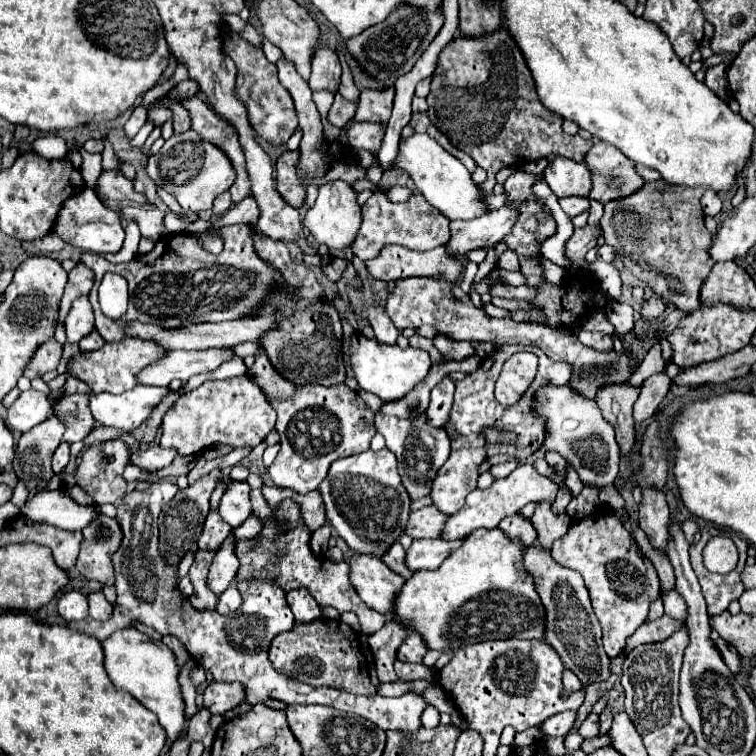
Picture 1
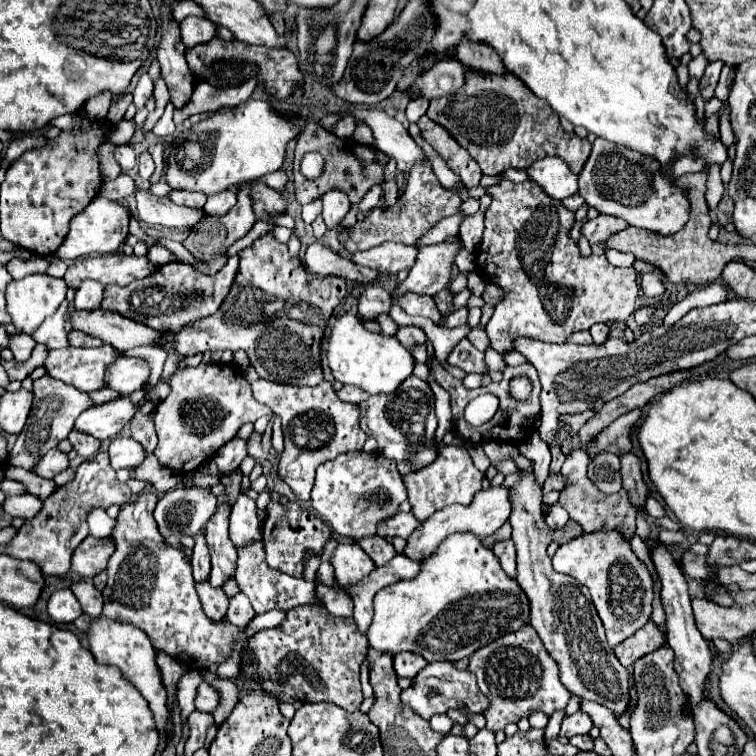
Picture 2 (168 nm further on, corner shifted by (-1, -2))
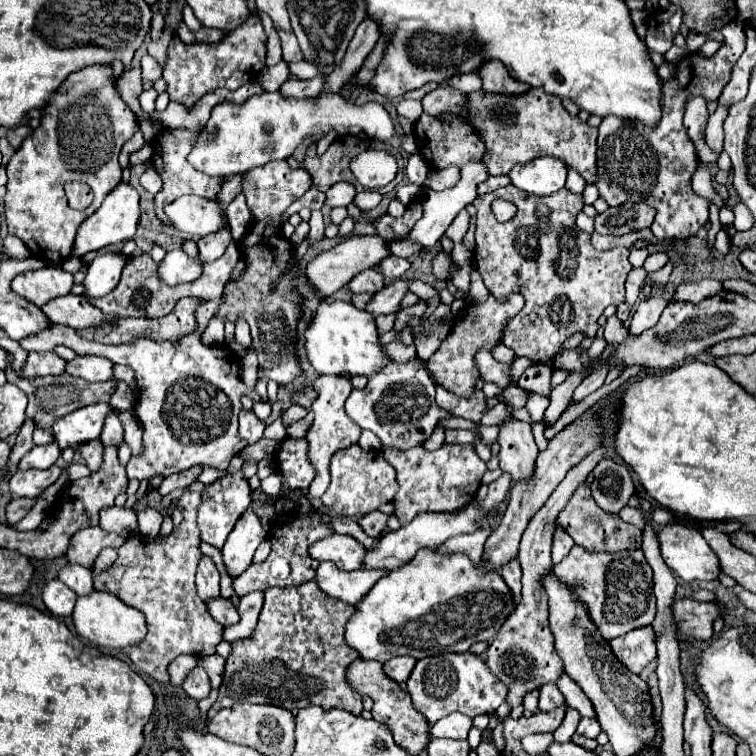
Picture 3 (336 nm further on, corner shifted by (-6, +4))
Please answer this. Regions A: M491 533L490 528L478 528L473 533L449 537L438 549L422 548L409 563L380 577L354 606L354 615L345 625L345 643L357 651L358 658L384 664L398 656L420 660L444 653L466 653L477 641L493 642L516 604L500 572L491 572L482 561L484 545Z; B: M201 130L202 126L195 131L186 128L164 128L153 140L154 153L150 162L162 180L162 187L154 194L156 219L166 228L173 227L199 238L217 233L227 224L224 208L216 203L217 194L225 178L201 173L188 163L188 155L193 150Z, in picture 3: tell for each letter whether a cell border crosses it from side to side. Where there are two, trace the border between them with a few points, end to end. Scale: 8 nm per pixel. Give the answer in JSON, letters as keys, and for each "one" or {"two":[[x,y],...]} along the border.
{"A":{"two":[[436,549],[445,555],[464,553],[475,565],[481,560]]},"B":{"two":[[215,201],[190,193],[182,194],[175,198],[163,209],[172,226]]}}

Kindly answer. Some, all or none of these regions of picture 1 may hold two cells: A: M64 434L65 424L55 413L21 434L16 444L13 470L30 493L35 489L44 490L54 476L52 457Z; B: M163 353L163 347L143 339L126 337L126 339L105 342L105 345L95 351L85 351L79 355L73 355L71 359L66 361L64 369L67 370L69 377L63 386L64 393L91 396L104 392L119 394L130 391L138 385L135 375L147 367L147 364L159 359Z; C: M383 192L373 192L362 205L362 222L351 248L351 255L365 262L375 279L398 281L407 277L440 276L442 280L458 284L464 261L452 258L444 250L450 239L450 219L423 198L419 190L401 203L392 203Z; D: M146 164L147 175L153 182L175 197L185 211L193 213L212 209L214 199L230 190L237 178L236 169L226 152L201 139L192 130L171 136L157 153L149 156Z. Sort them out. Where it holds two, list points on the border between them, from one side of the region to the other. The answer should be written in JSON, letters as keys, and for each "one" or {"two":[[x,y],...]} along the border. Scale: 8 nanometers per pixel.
{"A":"one","B":{"two":[[69,376],[82,380],[93,393]]},"C":{"two":[[443,246],[417,250],[400,244],[385,244],[377,254],[364,261]]},"D":"one"}

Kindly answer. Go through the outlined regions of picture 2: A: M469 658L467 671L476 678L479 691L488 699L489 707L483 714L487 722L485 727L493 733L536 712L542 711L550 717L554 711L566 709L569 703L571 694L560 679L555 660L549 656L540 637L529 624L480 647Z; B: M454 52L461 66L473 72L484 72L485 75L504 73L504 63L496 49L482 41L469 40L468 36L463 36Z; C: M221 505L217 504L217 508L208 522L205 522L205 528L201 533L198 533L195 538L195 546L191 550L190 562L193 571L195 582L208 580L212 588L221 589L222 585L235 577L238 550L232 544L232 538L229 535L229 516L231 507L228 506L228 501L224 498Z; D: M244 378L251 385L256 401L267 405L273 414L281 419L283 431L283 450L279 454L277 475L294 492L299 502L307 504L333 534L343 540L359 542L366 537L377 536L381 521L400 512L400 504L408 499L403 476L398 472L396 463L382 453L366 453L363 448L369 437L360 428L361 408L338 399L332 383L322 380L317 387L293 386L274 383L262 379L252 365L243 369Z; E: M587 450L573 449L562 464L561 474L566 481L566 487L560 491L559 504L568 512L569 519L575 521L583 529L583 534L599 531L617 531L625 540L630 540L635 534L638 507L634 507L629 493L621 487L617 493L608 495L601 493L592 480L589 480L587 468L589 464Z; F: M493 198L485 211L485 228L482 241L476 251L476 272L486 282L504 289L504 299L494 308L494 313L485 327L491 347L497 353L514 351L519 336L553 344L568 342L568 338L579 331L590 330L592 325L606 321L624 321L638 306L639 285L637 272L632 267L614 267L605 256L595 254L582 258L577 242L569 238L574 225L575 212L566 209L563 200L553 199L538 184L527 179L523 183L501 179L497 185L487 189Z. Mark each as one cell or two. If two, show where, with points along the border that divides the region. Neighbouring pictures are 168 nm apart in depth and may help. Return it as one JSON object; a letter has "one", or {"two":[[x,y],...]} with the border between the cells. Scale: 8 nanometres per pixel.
{"A":"one","B":"one","C":{"two":[[204,529],[204,540],[210,556],[210,571],[207,579]]},"D":{"two":[[362,450],[343,452],[325,460],[315,470],[309,501],[306,503]]},"E":"one","F":"one"}

